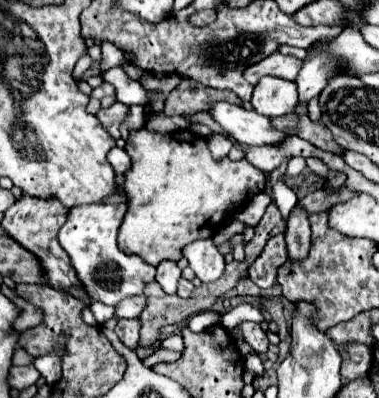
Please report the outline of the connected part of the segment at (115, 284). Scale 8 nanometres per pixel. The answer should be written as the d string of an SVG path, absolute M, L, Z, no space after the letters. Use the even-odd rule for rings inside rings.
M104 203L104 205L80 205L70 209L66 225L60 229L58 239L60 245L70 255L72 267L76 269L86 293L92 301L100 301L104 305L116 305L124 297L142 295L144 285L154 281L156 269L144 263L138 255L124 255L116 245L118 223L122 223L126 203Z

